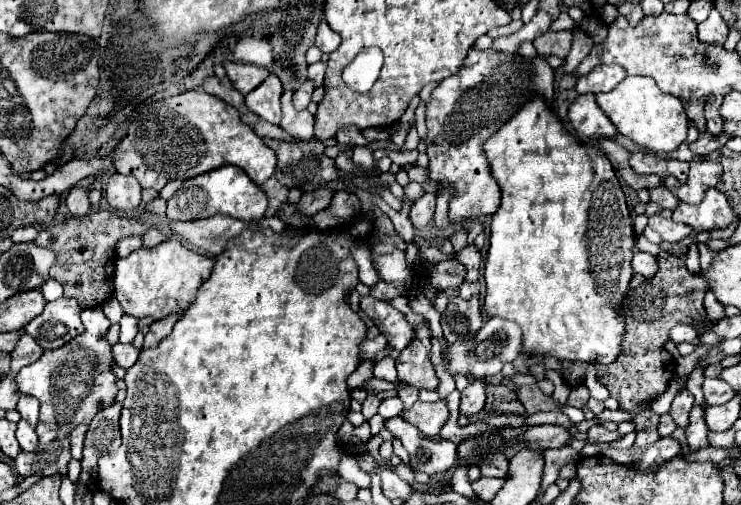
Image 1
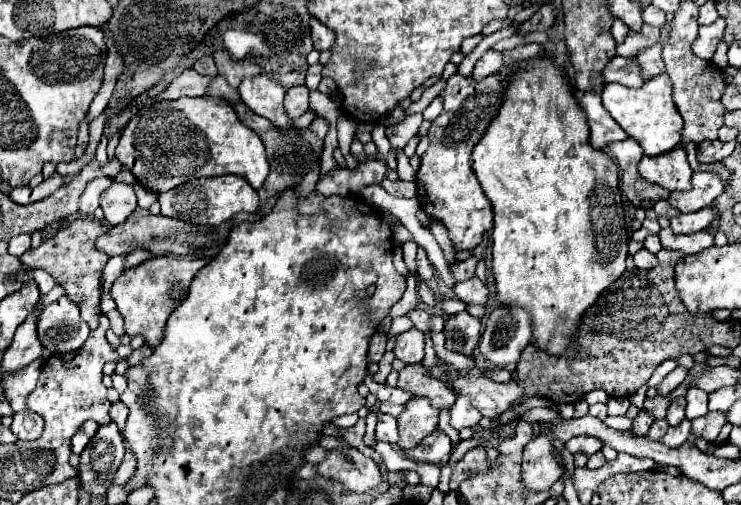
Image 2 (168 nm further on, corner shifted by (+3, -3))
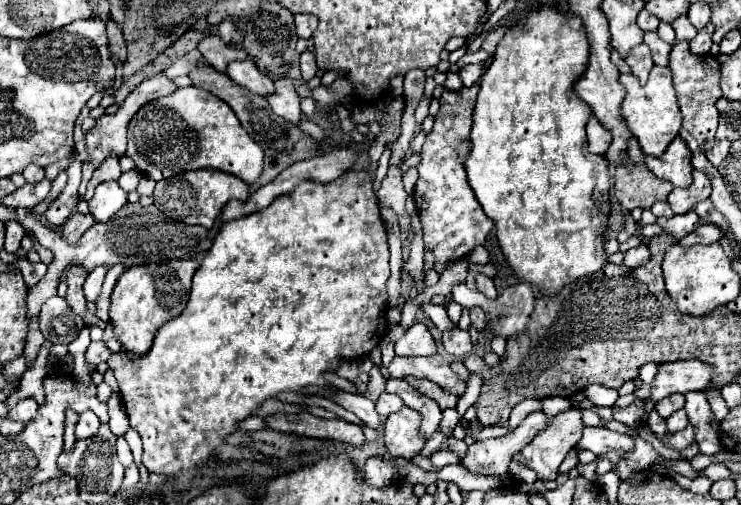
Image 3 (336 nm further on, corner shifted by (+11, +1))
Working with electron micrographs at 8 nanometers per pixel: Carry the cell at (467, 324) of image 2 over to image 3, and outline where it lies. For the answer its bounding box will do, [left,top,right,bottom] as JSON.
[442,330,472,358]

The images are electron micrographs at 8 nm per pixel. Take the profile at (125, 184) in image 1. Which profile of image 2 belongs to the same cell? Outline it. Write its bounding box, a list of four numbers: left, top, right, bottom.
[100,182,136,226]

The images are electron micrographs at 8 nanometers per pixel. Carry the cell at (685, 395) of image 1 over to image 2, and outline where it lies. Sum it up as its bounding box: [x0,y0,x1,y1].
[666,398,686,426]

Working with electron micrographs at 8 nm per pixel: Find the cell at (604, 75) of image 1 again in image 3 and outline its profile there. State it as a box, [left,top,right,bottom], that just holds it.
[626,44,654,82]

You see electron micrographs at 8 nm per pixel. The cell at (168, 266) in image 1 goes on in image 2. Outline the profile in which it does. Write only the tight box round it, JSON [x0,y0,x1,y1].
[110,256,204,346]

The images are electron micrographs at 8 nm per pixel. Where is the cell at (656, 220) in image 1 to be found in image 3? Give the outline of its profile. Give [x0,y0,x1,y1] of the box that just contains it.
[680,224,724,246]

